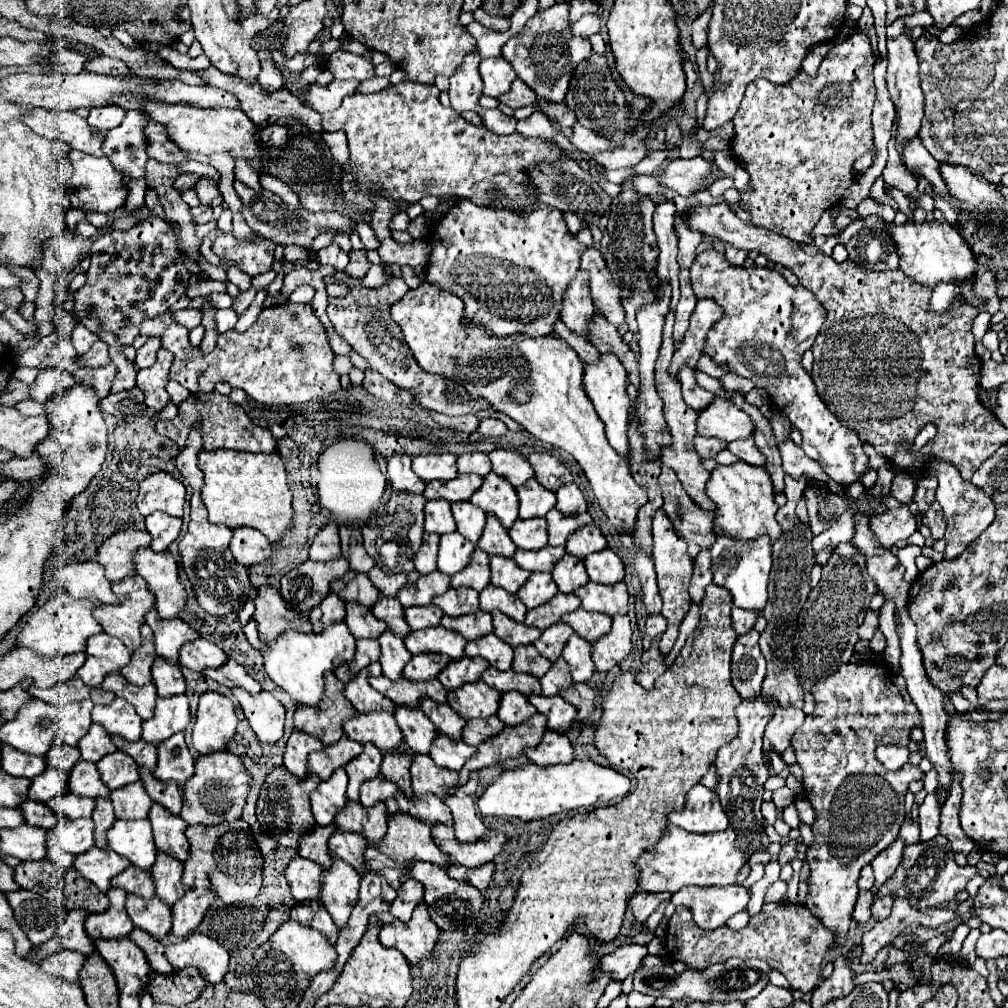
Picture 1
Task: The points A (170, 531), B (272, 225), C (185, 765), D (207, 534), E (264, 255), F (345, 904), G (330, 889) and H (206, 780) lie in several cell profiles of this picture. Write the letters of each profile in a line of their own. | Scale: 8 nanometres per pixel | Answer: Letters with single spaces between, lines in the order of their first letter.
A
B
C
D
E
F G
H

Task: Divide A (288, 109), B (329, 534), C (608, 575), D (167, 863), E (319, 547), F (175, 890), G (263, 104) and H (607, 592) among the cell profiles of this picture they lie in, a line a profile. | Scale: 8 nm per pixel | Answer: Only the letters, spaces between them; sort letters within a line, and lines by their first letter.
A G
B E
C
D F
H

